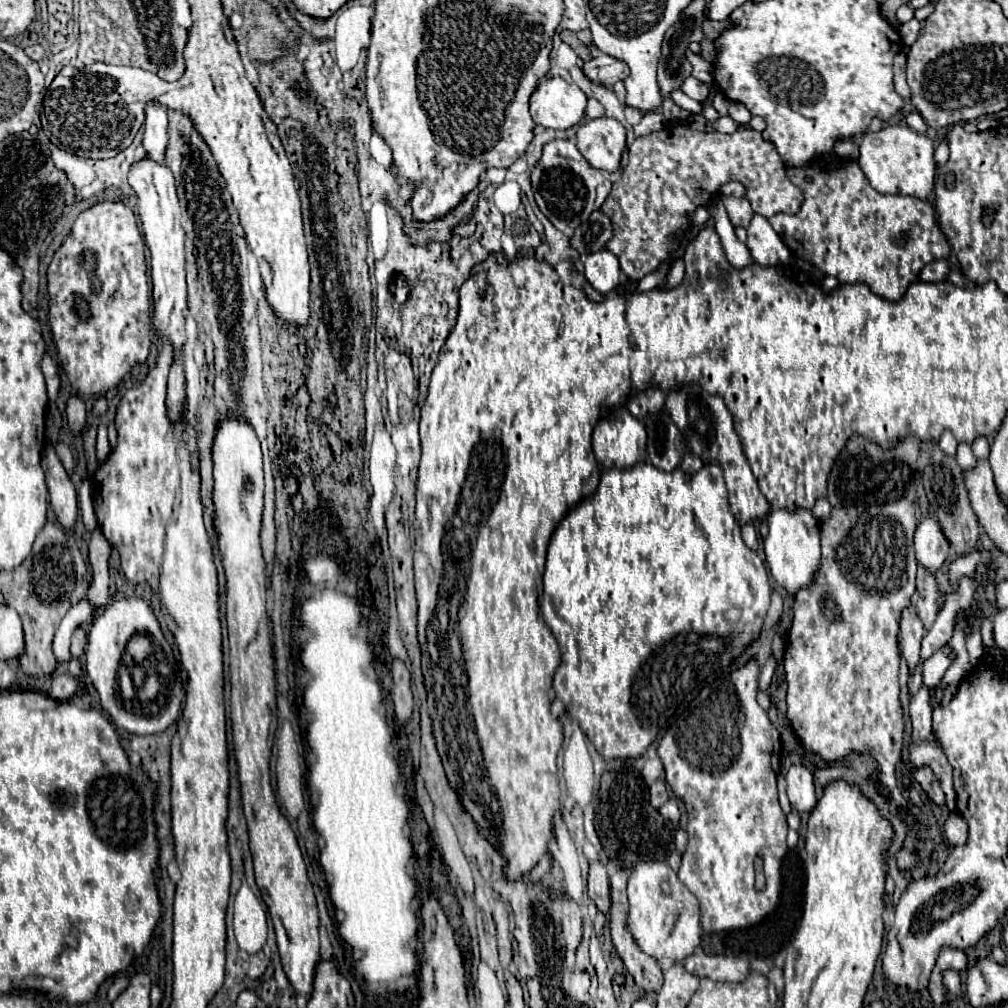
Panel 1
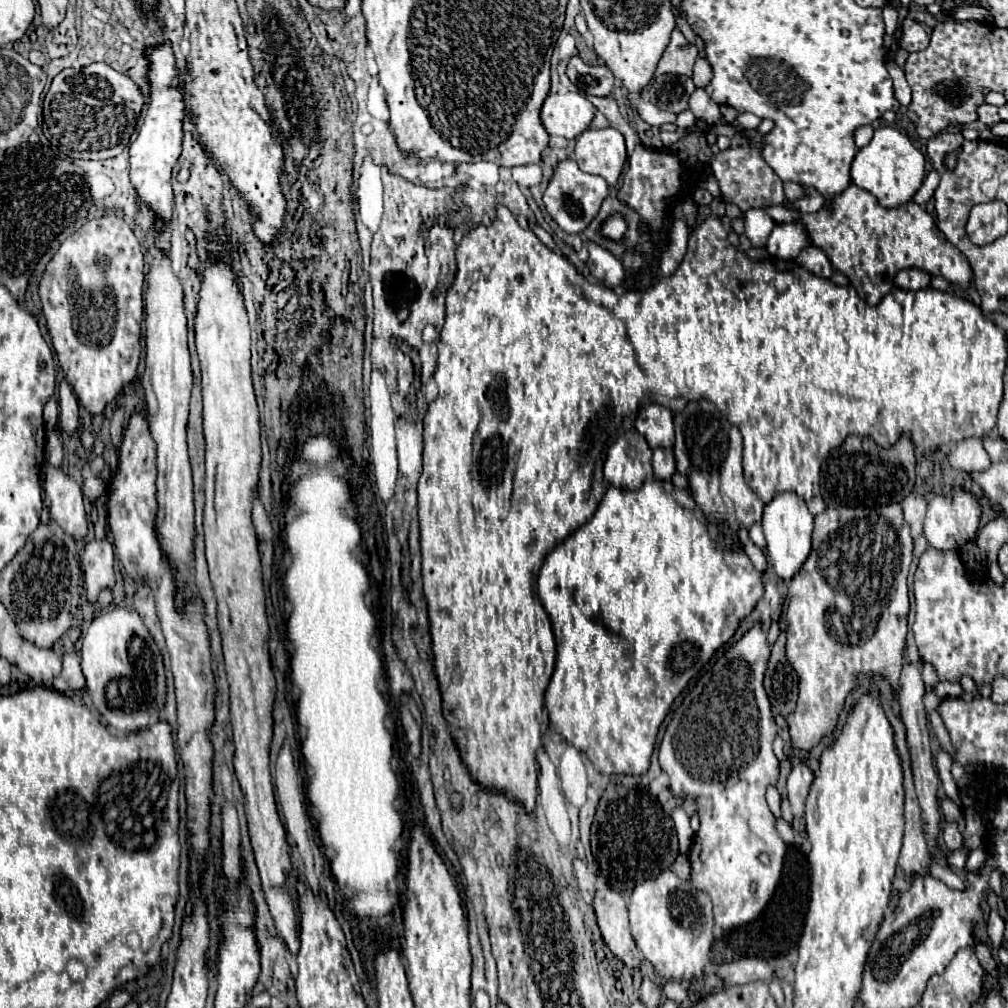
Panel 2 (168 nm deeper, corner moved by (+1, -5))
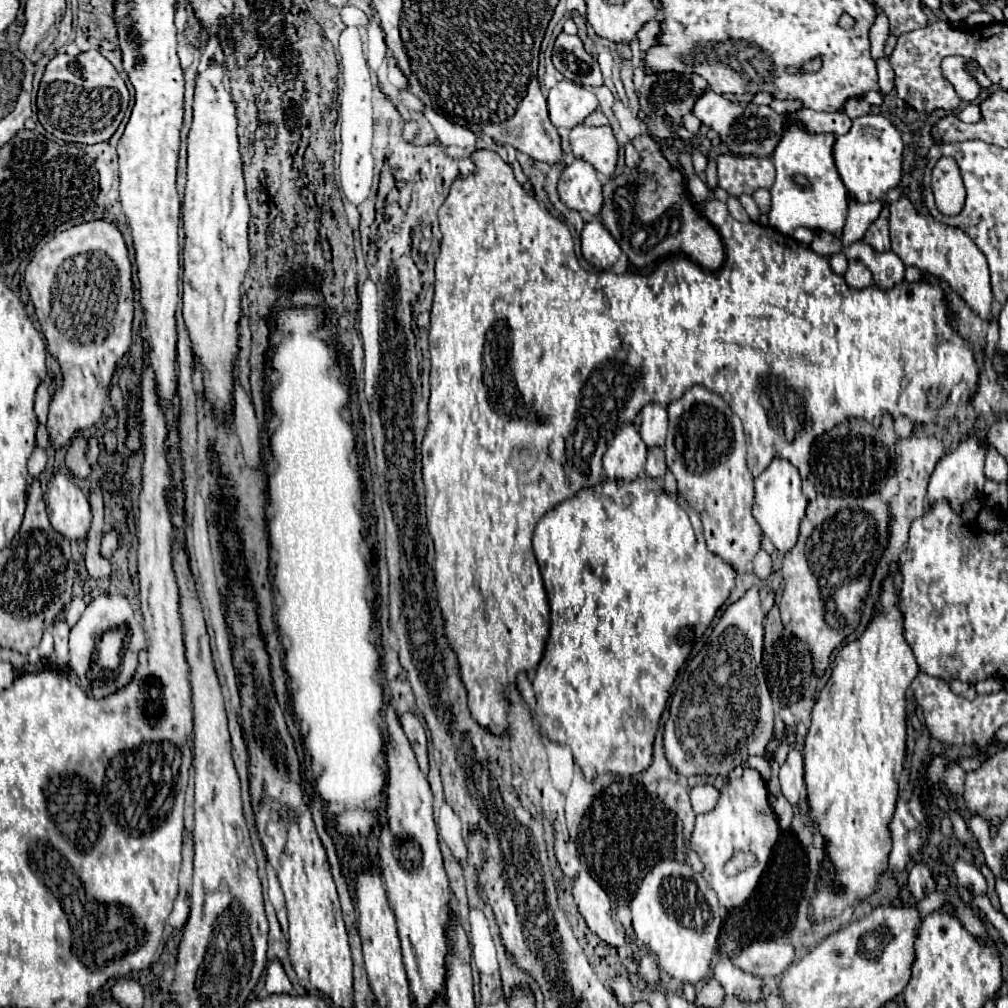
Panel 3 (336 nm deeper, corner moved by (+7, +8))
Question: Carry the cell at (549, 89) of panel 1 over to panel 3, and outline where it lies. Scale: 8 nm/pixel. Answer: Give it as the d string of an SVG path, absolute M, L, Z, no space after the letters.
M560 81L548 91L550 121L556 127L576 127L598 107L596 95L574 81Z

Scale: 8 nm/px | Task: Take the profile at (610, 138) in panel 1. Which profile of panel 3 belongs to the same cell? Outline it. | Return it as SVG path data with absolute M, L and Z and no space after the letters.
M580 123L570 131L570 145L574 157L592 163L598 173L606 177L614 173L618 161L618 143L610 125L588 127Z

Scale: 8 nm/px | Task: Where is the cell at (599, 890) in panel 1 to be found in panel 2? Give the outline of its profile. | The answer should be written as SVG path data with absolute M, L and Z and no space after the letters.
M578 858L574 860L574 876L576 876L576 884L578 884L578 890L580 890L580 896L584 898L586 904L592 904L594 894L596 894L596 890L594 890L596 876L590 874L586 870L586 864L582 860L578 860Z

